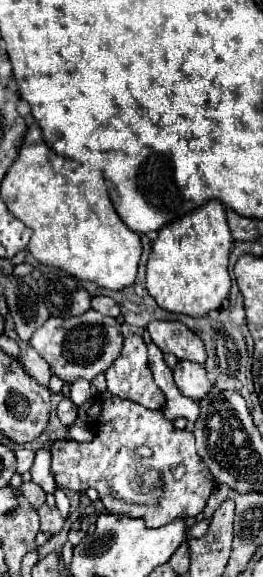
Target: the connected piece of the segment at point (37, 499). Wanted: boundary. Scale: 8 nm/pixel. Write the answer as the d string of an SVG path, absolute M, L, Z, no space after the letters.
M24 482L20 486L20 490L22 490L24 498L30 502L30 506L36 508L36 510L46 502L46 492L38 484L34 484L34 482Z

